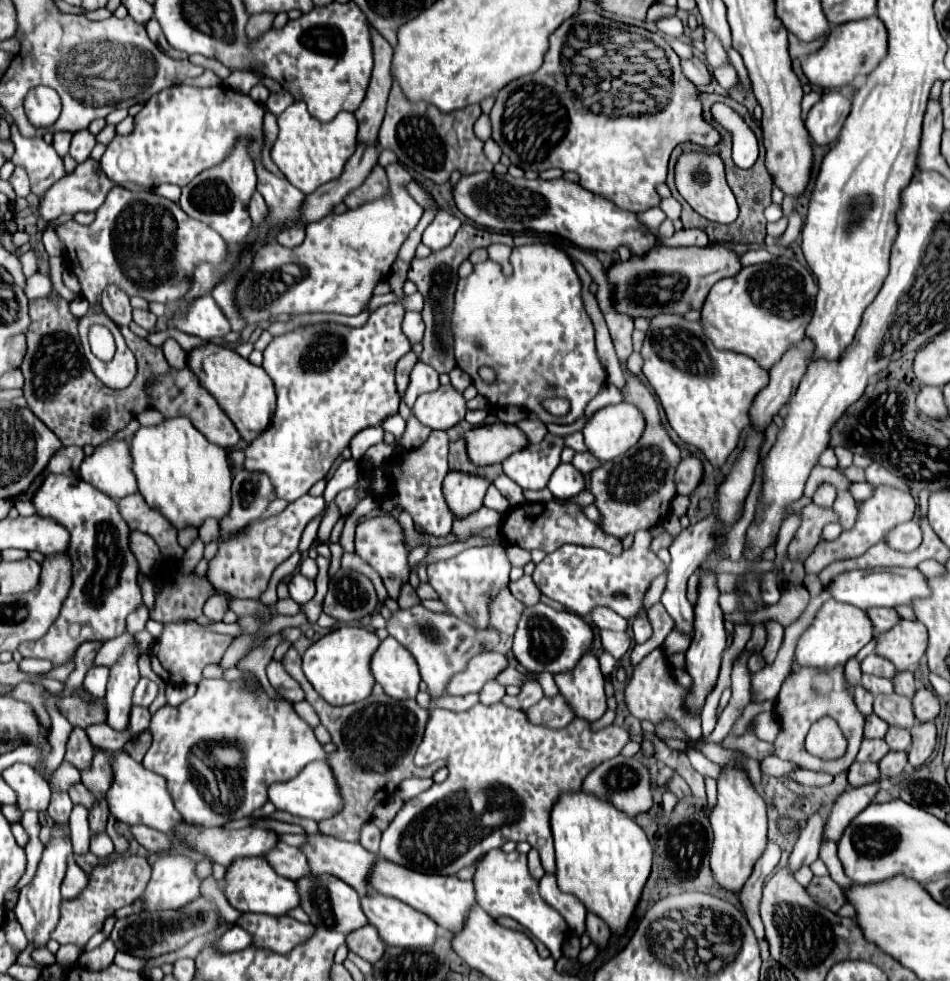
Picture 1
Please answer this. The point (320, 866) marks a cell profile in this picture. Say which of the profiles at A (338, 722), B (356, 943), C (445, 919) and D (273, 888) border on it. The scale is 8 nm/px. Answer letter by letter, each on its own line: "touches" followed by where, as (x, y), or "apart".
A: touches (337, 838)
B: apart
C: touches (368, 874)
D: apart

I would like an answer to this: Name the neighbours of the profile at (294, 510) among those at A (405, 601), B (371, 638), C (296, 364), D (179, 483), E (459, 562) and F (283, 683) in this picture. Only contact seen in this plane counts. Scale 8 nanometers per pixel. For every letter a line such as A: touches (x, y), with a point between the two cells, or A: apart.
A: apart
B: apart
C: touches (299, 497)
D: apart
E: apart
F: apart

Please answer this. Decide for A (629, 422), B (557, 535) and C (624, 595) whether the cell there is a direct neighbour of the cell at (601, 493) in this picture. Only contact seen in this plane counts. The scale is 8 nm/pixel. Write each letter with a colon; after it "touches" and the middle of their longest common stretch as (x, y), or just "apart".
A: touches (641, 435)
B: touches (607, 533)
C: touches (641, 529)

